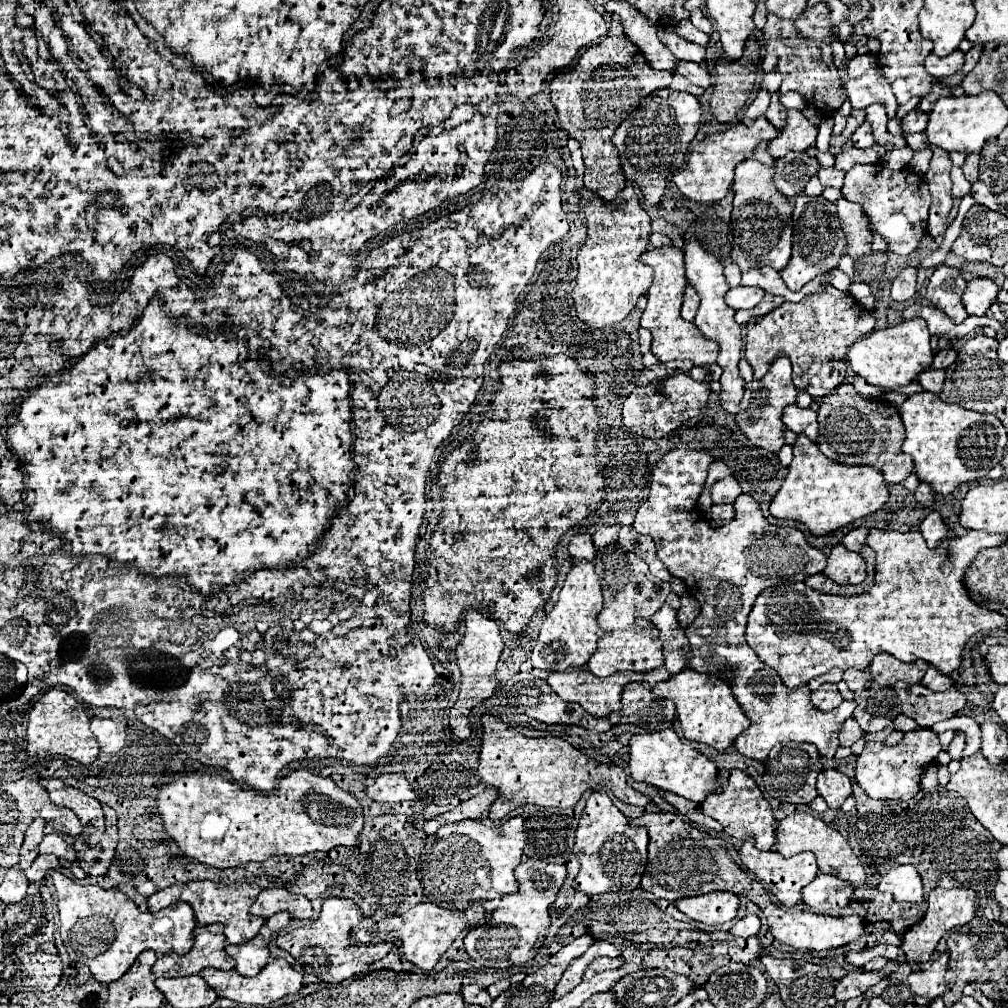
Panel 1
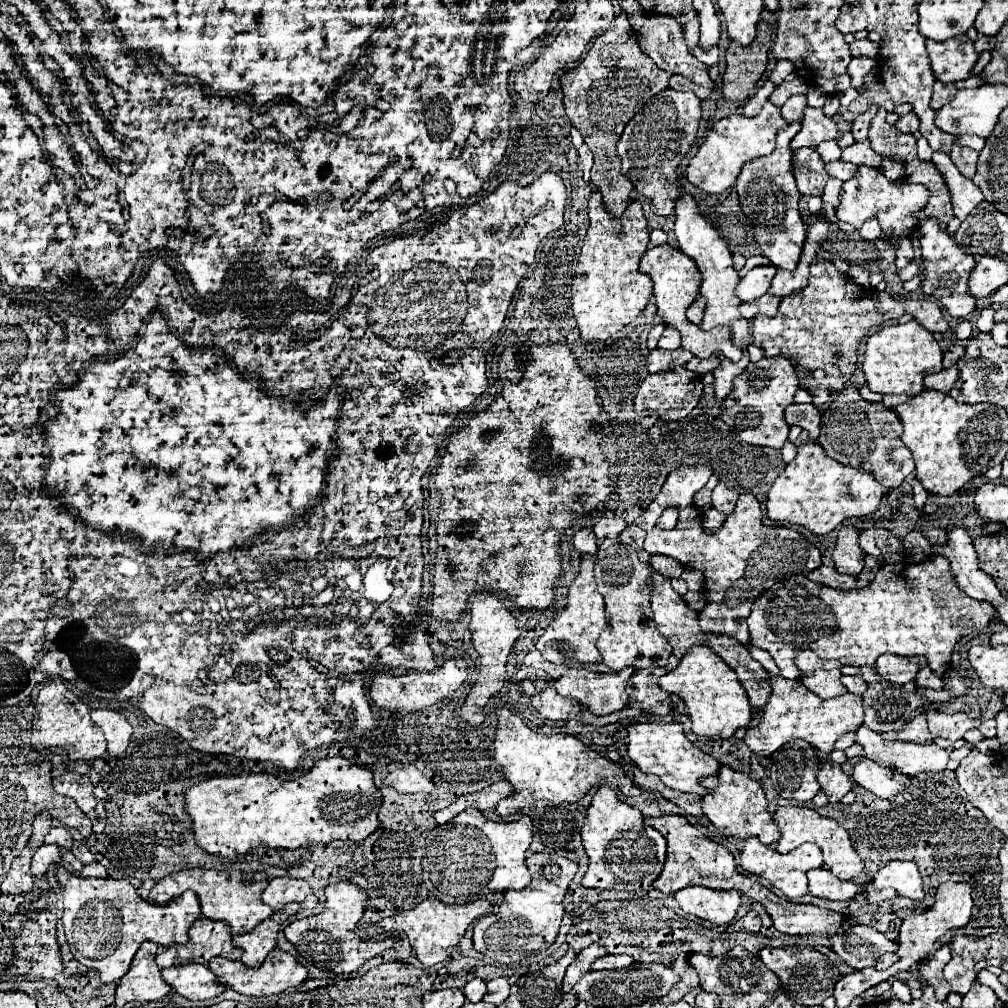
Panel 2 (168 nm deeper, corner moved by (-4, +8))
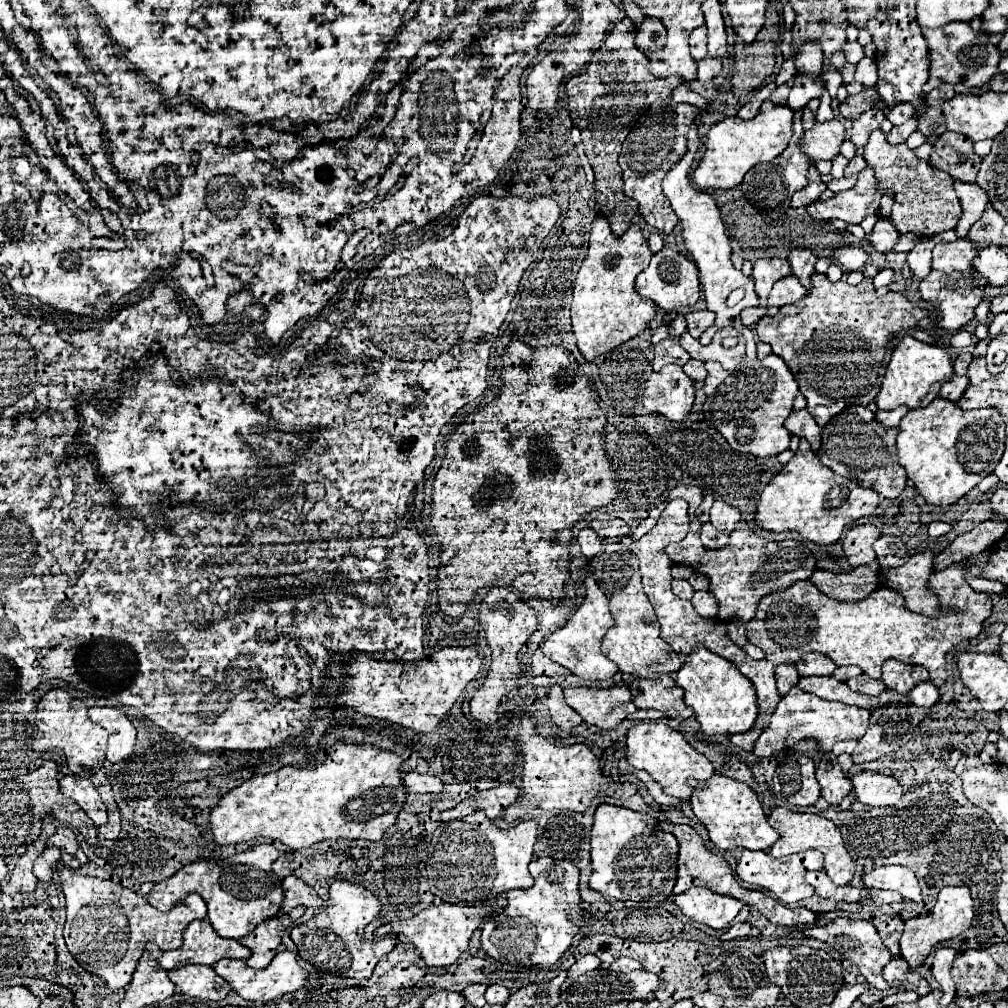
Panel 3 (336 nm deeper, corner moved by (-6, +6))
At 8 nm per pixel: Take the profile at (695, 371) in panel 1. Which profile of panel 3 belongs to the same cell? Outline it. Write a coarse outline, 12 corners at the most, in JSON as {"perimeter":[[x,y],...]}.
{"perimeter":[[690,359],[684,373],[694,381],[706,379],[706,365]]}

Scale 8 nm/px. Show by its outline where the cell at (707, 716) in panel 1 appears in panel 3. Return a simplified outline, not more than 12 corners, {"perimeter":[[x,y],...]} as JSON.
{"perimeter":[[696,645],[676,673],[702,733],[748,731],[752,683]]}

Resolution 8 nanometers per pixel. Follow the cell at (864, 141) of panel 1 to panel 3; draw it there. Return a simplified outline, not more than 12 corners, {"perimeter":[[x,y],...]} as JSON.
{"perimeter":[[868,109],[854,121],[850,141],[868,143],[884,121],[880,109]]}

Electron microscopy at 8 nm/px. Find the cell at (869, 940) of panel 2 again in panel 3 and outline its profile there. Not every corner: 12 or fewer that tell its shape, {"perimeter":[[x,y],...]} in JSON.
{"perimeter":[[840,917],[814,931],[872,987],[892,959],[870,921]]}

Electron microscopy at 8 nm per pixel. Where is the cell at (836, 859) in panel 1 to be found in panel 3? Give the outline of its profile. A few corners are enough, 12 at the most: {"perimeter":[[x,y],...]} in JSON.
{"perimeter":[[776,807],[768,823],[780,833],[772,857],[806,849],[824,853],[836,885],[854,877],[838,827],[816,813]]}

